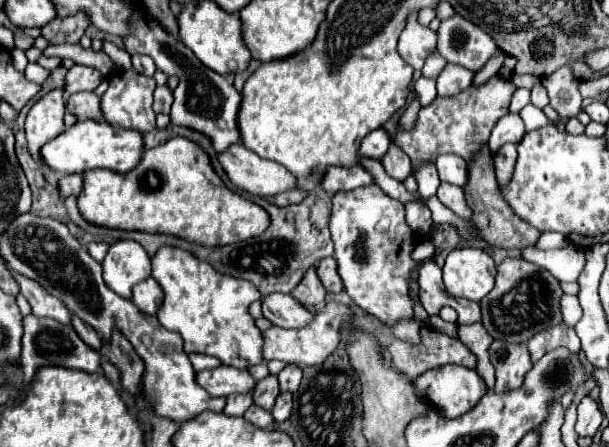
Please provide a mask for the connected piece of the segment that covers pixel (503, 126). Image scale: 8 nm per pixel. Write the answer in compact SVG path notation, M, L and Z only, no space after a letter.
M507 113L507 117L501 117L495 129L491 131L489 149L491 153L495 153L505 143L519 143L523 135L525 135L525 127L523 127L523 119L519 117L519 113Z

